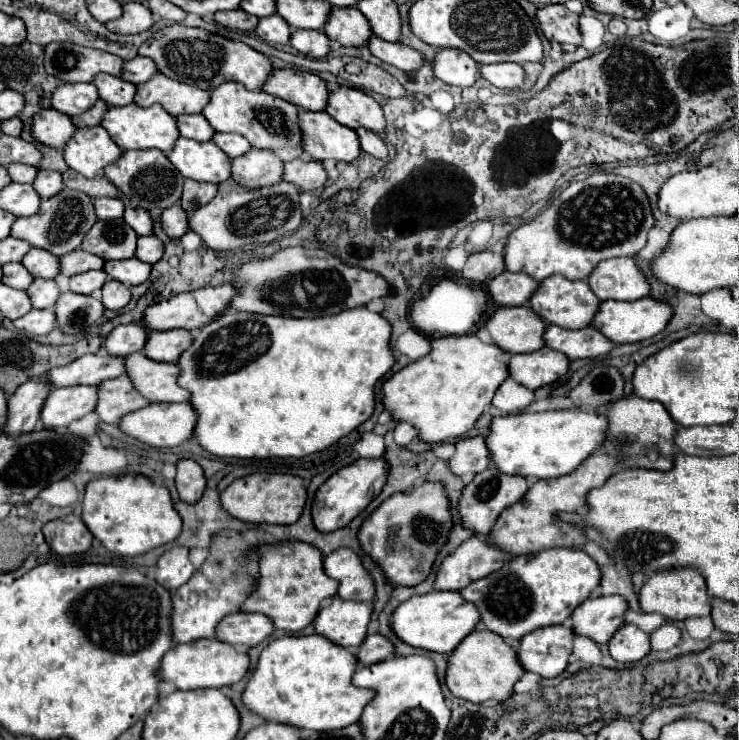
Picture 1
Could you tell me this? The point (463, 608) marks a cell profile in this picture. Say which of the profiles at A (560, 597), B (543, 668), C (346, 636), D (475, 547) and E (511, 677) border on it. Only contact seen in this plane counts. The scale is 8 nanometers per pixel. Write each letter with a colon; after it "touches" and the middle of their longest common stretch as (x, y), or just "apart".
A: touches (474, 605)
B: apart
C: apart
D: touches (446, 590)
E: touches (461, 641)

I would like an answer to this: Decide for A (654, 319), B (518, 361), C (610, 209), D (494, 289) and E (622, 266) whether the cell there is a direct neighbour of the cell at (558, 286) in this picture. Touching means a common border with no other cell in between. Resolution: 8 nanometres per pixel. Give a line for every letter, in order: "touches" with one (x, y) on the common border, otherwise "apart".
A: touches (595, 313)
B: apart
C: touches (562, 276)
D: touches (533, 293)
E: touches (591, 291)

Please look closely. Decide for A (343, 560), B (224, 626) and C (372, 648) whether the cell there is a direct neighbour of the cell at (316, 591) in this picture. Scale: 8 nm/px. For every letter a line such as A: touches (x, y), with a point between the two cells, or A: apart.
A: touches (330, 576)
B: touches (261, 614)
C: apart

